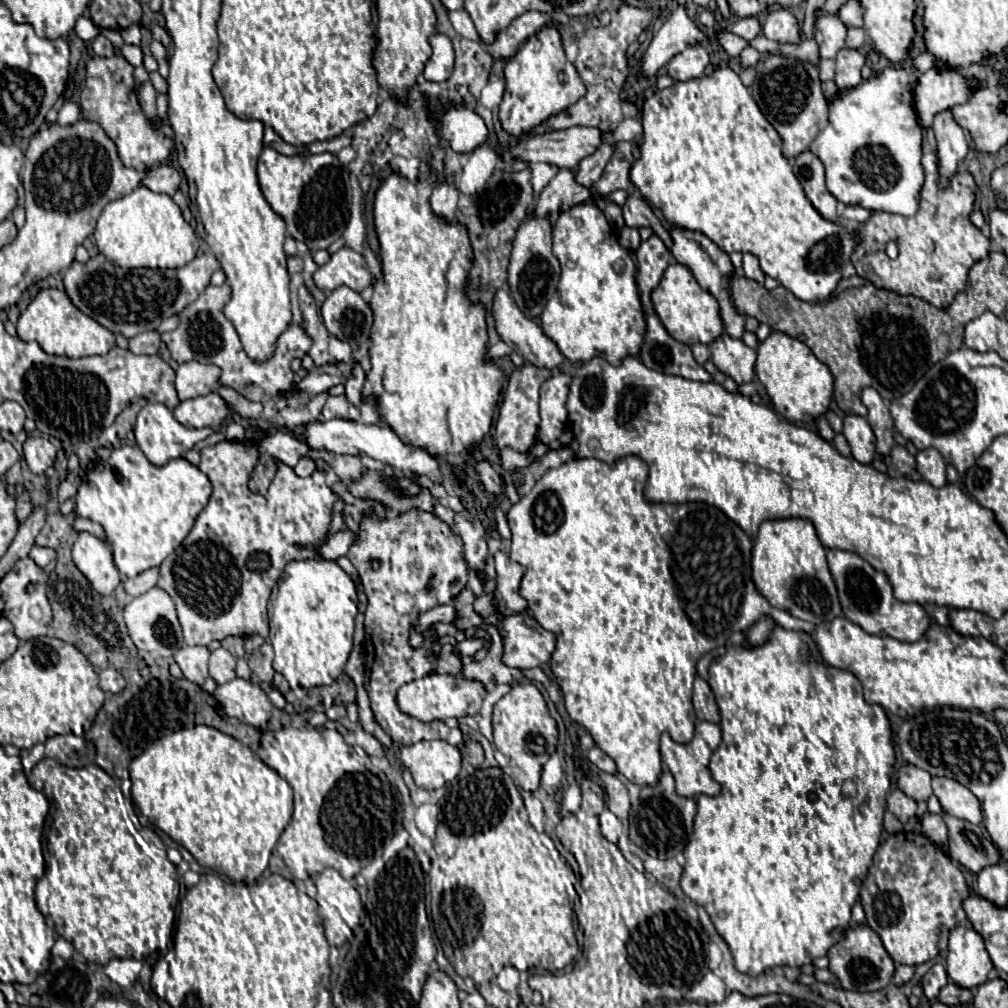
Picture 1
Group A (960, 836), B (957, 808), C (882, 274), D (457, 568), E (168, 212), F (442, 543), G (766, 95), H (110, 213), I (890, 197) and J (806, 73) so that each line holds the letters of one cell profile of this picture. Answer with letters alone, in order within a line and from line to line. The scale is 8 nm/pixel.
A
B
C
D F
E H
G J
I

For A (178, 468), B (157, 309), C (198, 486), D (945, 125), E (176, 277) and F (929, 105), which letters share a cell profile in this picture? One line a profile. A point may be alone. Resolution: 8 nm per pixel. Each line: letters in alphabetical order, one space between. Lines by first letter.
A C
B E
D
F

